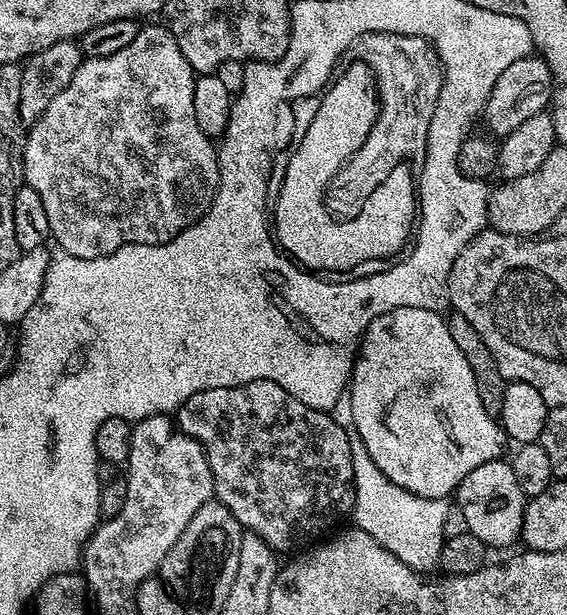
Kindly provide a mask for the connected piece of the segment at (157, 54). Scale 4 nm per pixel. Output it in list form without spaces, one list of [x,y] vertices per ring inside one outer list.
[[[145,24],[134,43],[122,47],[122,51],[85,59],[78,71],[74,71],[74,79],[70,79],[67,87],[52,100],[50,107],[46,107],[41,117],[30,125],[24,143],[24,180],[27,185],[34,187],[34,191],[38,191],[46,207],[46,219],[50,219],[51,240],[57,241],[63,252],[78,259],[94,259],[110,255],[123,245],[165,245],[207,213],[220,186],[220,159],[213,138],[204,133],[201,118],[196,117],[198,98],[194,95],[194,89],[197,78],[170,30],[163,24]]]

